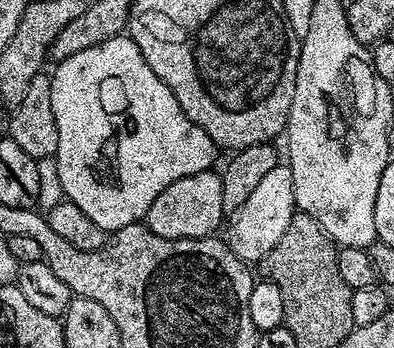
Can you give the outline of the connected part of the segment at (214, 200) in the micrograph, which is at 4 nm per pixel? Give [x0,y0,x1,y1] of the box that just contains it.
[143,169,226,239]

